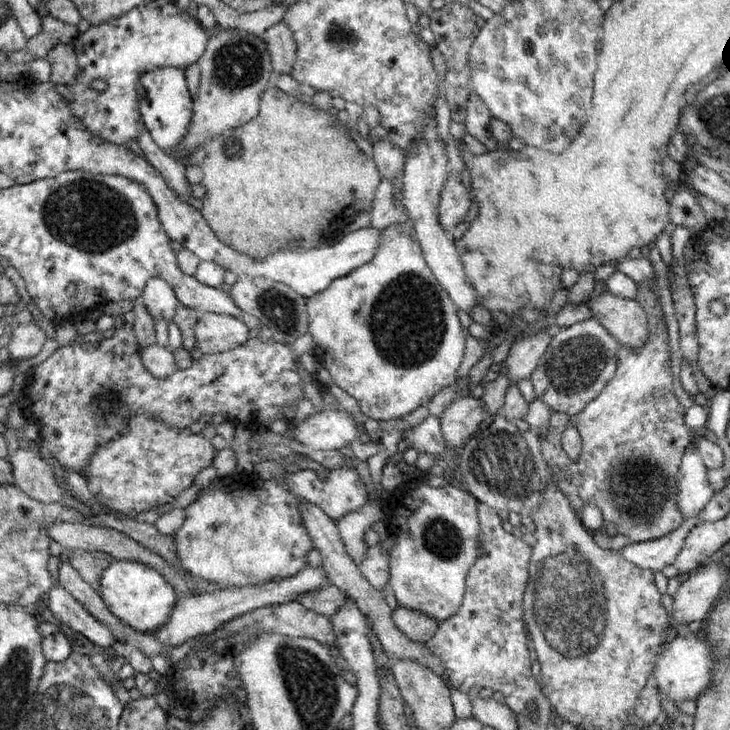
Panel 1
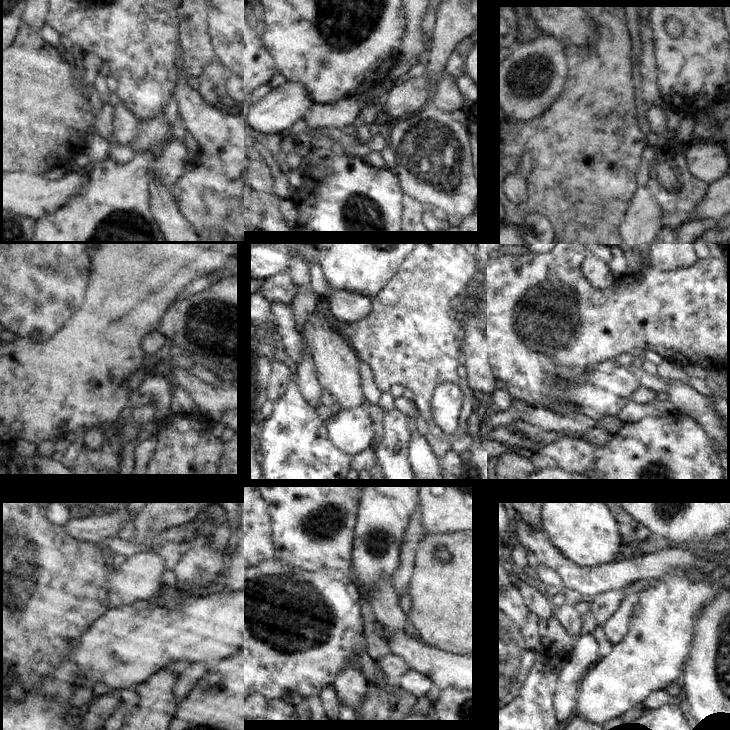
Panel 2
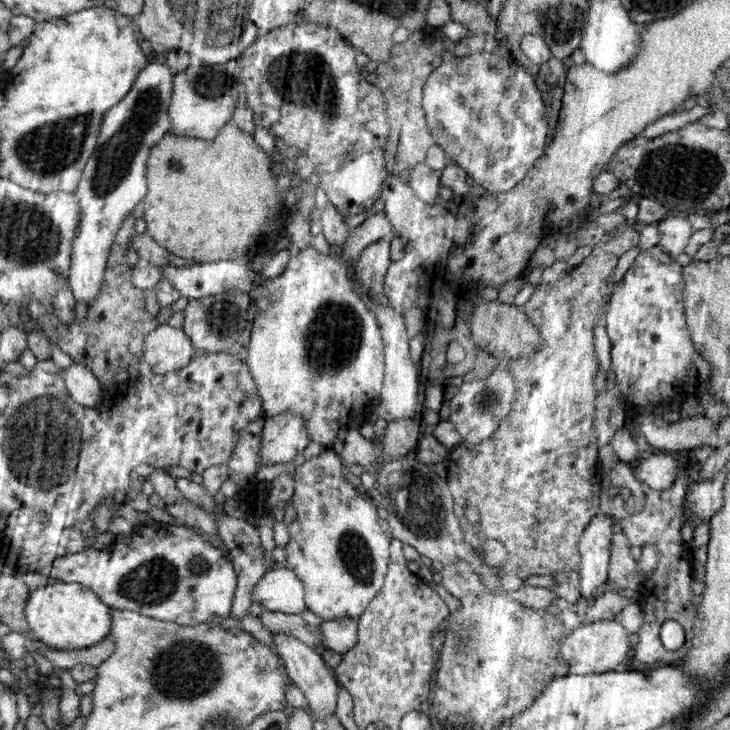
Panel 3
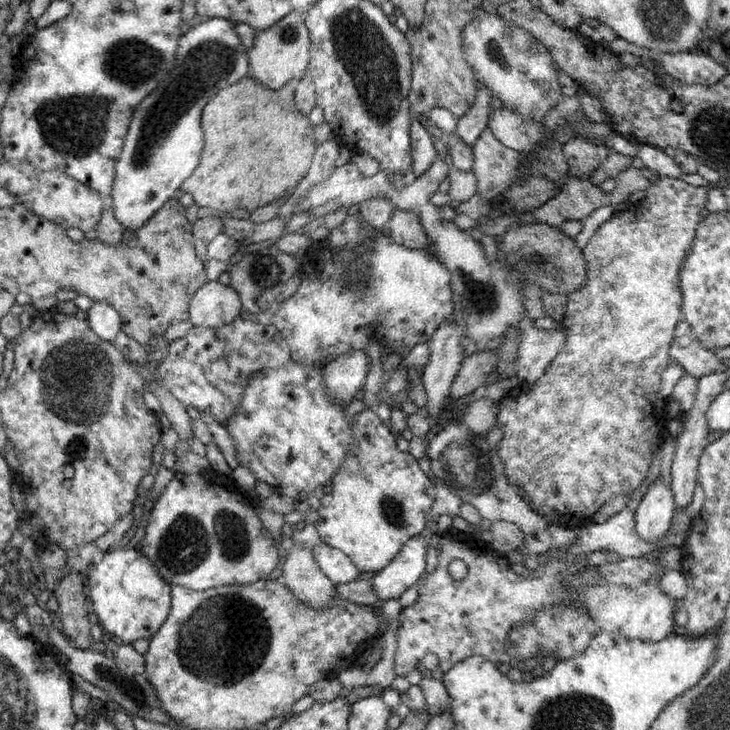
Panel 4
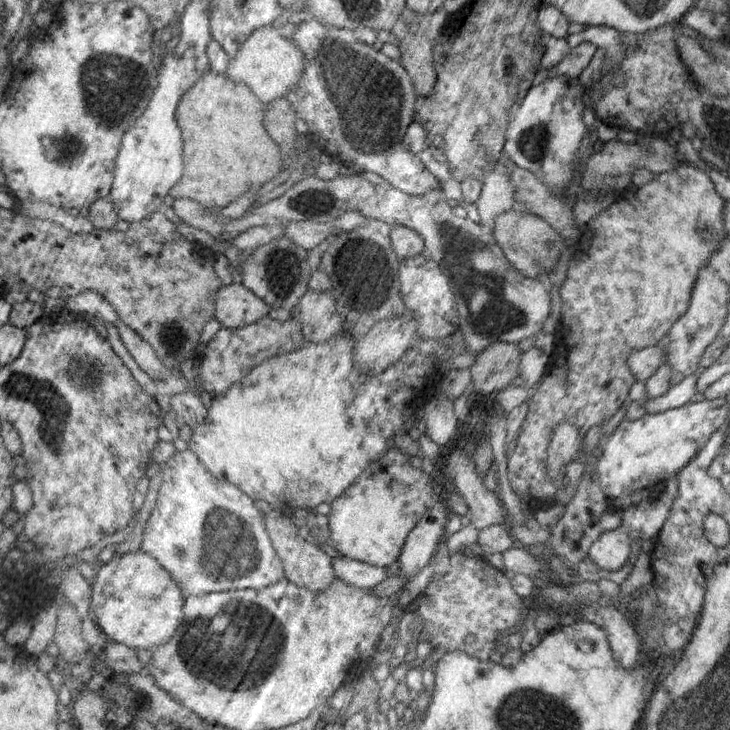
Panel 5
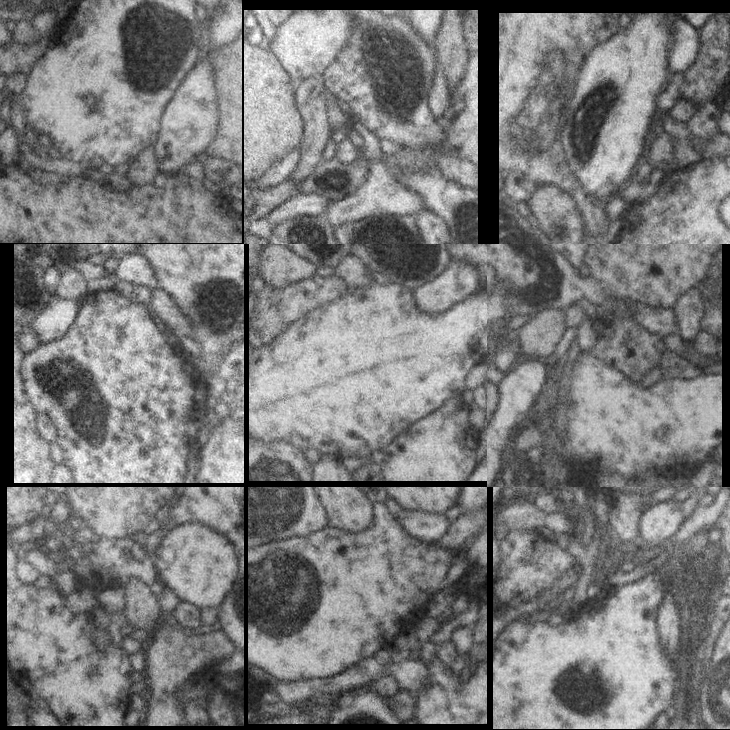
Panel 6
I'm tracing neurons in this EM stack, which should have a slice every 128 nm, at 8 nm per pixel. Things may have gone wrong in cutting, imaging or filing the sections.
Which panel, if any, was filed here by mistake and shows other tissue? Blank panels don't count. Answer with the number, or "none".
none

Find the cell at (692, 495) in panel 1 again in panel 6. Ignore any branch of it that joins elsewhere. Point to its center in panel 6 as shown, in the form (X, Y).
(661, 522)

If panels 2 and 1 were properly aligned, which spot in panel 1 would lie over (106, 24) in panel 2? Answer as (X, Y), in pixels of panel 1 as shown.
(360, 79)

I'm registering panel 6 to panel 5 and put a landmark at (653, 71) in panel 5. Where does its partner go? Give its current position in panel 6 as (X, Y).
(716, 63)

